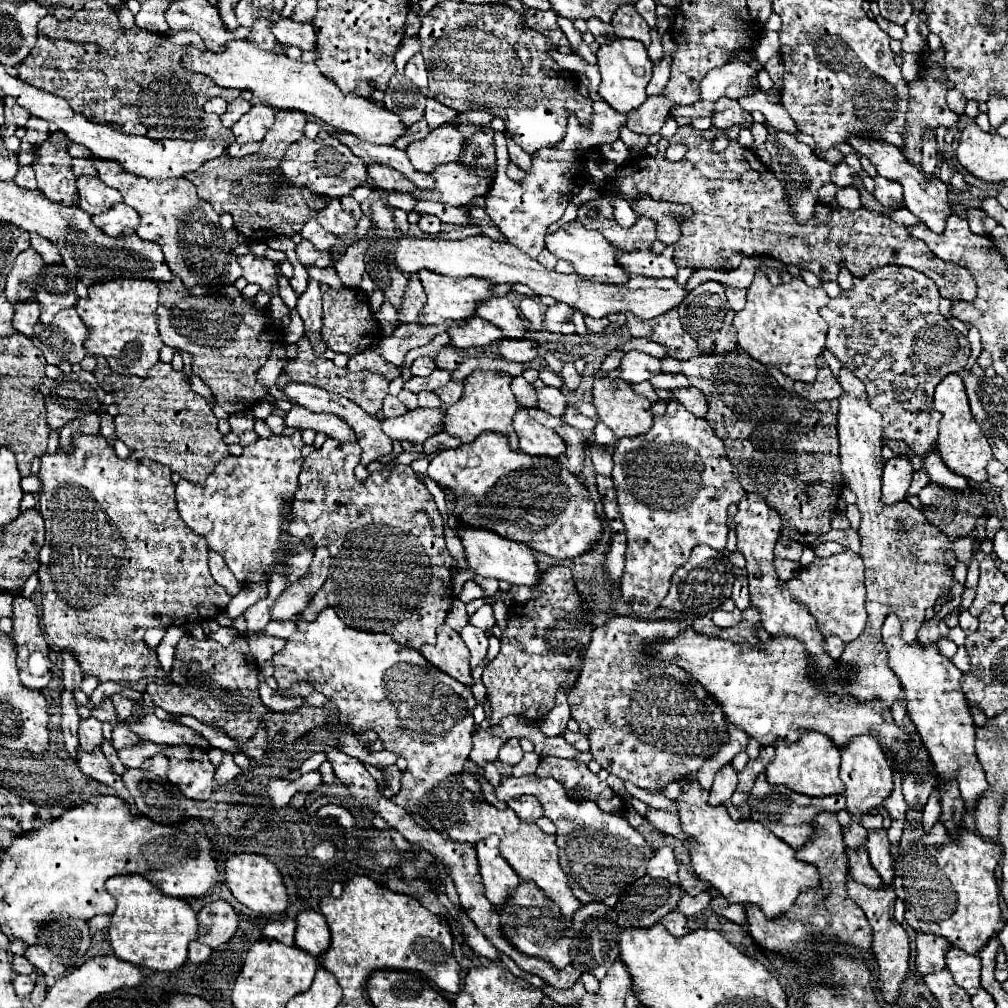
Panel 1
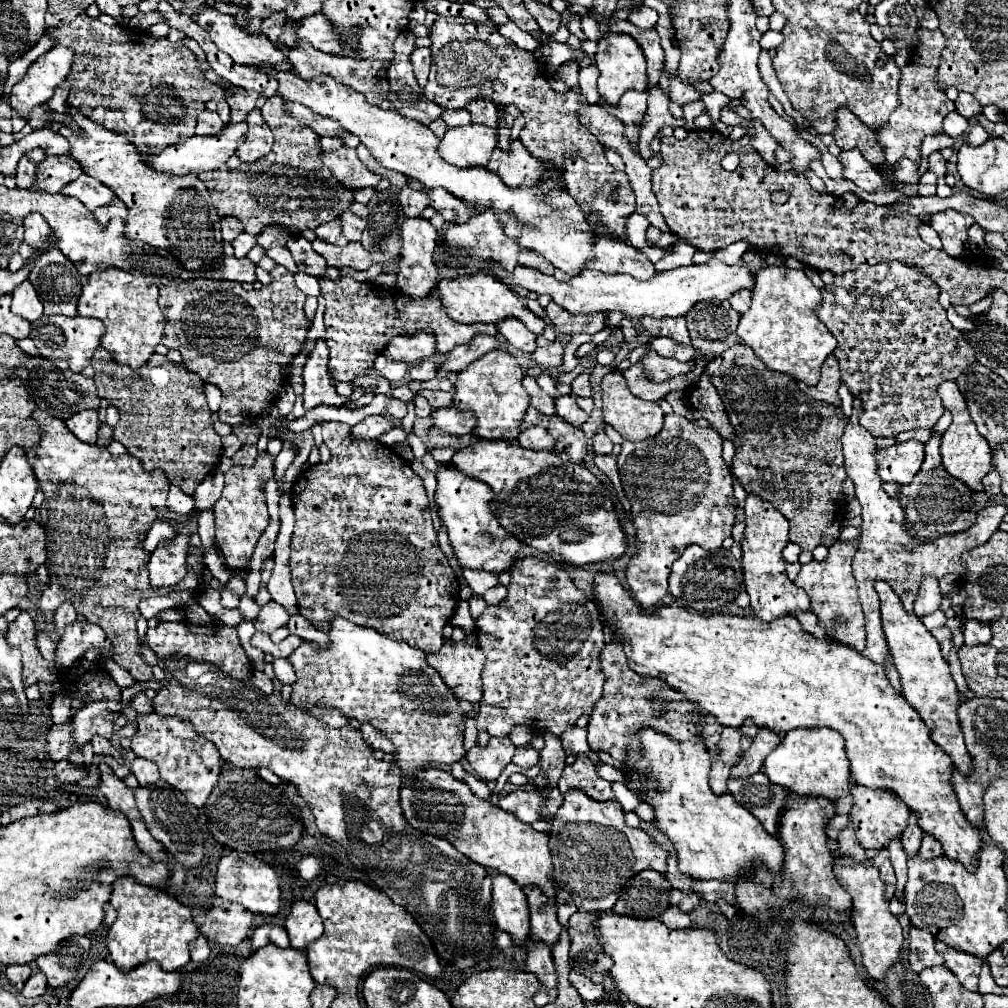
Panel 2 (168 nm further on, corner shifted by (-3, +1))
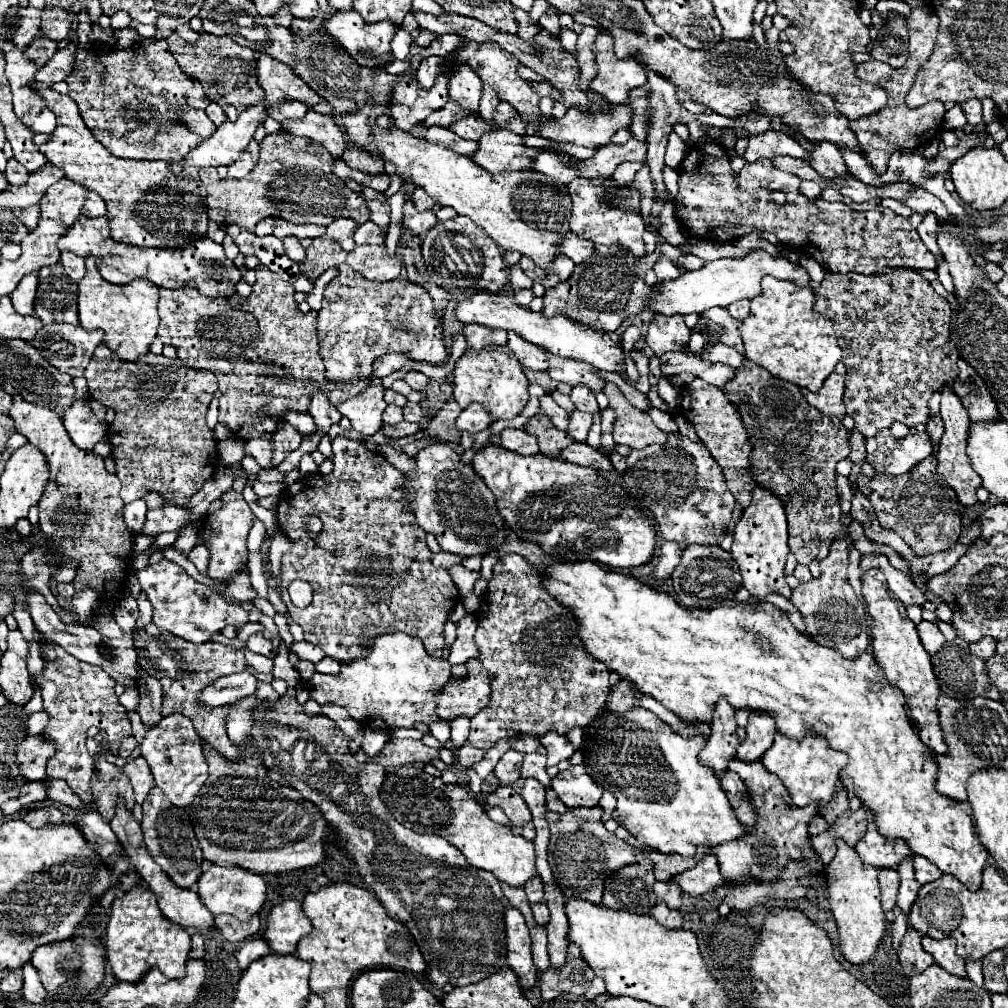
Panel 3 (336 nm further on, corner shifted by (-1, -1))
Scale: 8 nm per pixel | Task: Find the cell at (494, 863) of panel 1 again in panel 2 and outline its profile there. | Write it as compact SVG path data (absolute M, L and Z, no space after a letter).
M493 875L493 917L501 931L509 933L515 945L529 941L529 907L523 889L507 879L507 875Z

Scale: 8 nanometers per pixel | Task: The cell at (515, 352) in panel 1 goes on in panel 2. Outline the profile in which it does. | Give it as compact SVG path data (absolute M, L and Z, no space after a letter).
M537 337L537 351L531 355L531 359L545 369L557 369L563 363L563 345L559 341Z

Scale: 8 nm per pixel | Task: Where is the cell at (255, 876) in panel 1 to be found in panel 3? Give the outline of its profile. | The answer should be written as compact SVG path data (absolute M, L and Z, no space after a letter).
M211 865L199 879L197 883L197 893L205 907L213 913L231 913L239 921L249 921L249 917L259 915L265 899L267 899L267 883L263 875L259 873L249 873L247 869L241 867L223 867L223 865Z

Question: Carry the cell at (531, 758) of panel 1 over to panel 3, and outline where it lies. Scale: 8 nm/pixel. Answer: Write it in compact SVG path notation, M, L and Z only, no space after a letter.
M499 785L495 793L487 797L487 805L499 805L513 825L527 825L531 821L529 807L511 785Z

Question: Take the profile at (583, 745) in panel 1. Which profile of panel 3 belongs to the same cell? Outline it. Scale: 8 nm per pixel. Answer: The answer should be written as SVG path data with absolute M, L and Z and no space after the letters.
M553 731L543 735L541 745L547 749L547 765L557 765L559 761L569 759L575 751L573 743L565 735L559 735L559 733L553 733Z

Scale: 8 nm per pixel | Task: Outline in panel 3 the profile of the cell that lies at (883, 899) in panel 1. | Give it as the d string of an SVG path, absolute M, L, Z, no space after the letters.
M837 839L837 855L827 865L827 897L841 933L841 953L849 963L865 965L873 959L879 949L881 939L885 937L885 913L879 901L879 883L877 869L865 865L853 847L843 839Z

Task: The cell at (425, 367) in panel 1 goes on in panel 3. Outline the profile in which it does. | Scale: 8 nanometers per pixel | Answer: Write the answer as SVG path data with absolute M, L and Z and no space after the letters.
M409 371L409 373L405 375L405 381L407 381L413 389L417 389L417 391L423 391L423 389L427 387L427 383L429 383L429 379L427 379L421 371Z

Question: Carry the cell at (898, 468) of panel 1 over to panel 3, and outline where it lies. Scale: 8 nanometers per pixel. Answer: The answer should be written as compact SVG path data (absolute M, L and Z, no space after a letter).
M885 429L867 439L867 463L875 473L903 475L933 453L927 433L911 433L903 439L893 439Z

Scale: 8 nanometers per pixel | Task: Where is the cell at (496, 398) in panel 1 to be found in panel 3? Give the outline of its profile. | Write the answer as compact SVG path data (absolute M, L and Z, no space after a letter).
M489 347L491 351L465 351L465 355L455 363L453 377L453 395L461 409L469 407L469 403L481 403L485 409L489 409L489 415L493 419L515 419L527 405L529 393L527 393L527 377L519 365L519 361L513 357L513 351L509 347Z

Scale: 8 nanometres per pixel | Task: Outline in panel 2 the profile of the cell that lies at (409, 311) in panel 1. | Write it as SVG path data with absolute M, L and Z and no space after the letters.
M413 217L413 219L405 219L401 225L401 261L399 261L399 271L397 271L397 287L401 291L407 291L407 295L415 295L415 299L421 299L423 295L427 295L427 291L431 291L437 281L437 267L433 263L433 253L437 247L437 231L435 227L423 219L423 217Z

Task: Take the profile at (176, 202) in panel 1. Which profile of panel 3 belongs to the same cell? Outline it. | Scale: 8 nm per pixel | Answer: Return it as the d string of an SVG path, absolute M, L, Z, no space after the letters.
M31 83L31 89L37 89L47 101L47 107L57 115L57 127L39 151L47 161L61 167L67 179L97 191L105 199L109 207L107 219L111 237L115 241L145 249L179 249L181 245L193 245L193 241L207 235L209 217L199 169L181 169L171 161L129 161L115 157L87 129L69 95L61 95L51 87L37 83Z

